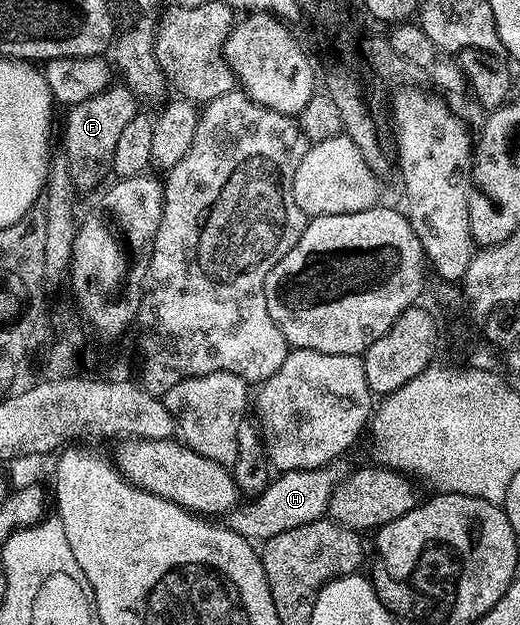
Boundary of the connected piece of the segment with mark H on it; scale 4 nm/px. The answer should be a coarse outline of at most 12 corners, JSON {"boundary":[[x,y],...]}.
{"boundary":[[329,467],[282,471],[224,515],[253,542],[326,515]]}

